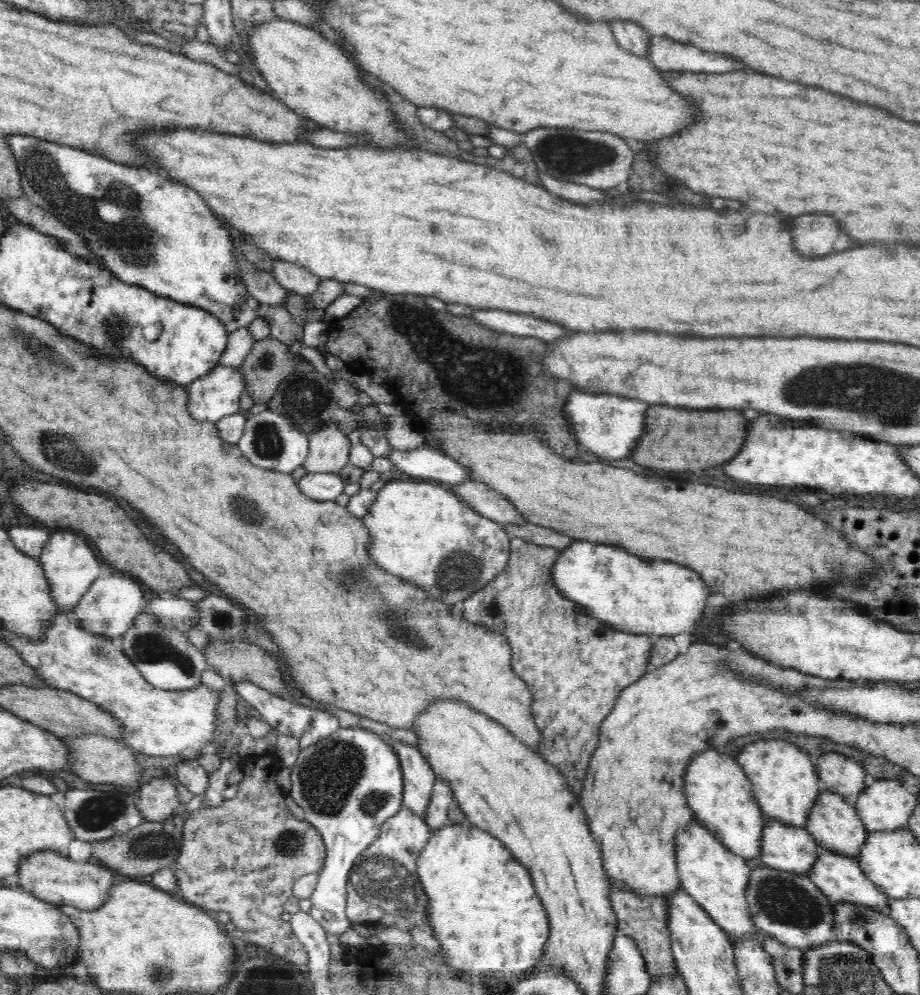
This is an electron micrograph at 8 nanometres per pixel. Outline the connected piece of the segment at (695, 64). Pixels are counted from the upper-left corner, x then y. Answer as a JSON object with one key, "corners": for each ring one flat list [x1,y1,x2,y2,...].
{"corners":[[652,36,649,38,650,60,664,72,706,72,722,74,732,70,742,70,742,66,726,56,708,54,694,46,684,46,668,38]]}

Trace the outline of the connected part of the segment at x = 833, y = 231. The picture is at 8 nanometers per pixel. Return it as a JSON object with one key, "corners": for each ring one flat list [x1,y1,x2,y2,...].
{"corners":[[806,214,792,222,794,248,802,256,826,256,852,246,848,234,840,232,838,220,826,214]]}

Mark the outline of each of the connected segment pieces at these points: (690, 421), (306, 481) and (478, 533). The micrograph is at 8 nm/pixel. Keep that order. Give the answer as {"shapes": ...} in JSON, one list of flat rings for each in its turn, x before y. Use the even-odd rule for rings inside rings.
{"shapes":[[[652,406,646,412,644,436,631,455,636,464,664,472,692,472,696,464,700,464,700,468,712,468,712,464,728,464,728,460,732,460,732,456,736,456,744,444,746,424,749,424,749,420,746,422,738,410,724,410,714,416,714,412]],[[330,472,307,473,297,483,304,496,320,501,334,501,346,486,338,473]],[[394,479,386,482,385,485,377,492,374,504,370,507,370,510,361,518,364,526,368,529,370,540,369,549,372,560,376,562,378,568,390,572,390,574,396,574,408,582,414,582,416,586,420,586,424,592,428,592,428,596,435,598,448,606,456,604,456,602,462,602,467,599,471,594,474,594,477,590,484,588,491,580,496,578,505,568,509,559,511,536,502,529,502,524,482,516,478,511,474,510,472,506,469,506,465,502,459,499,456,492,452,492,449,487,438,482,427,481,412,482,412,480,400,480]]]}

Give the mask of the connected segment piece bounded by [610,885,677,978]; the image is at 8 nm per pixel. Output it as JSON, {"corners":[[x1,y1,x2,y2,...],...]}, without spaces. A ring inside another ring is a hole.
{"corners":[[612,885,610,893,612,910,618,919,617,930,634,939,645,960,648,974,654,978,658,975,673,975,677,966,671,949,671,936,667,927,667,901,662,897,636,895,630,890,620,890]]}

